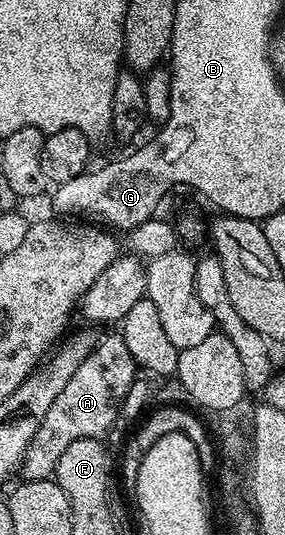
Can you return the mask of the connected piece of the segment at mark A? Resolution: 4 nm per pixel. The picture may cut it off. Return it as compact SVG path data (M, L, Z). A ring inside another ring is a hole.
M112 334L99 341L93 348L91 354L74 370L70 382L62 389L62 394L54 398L54 406L46 410L46 418L42 418L42 426L38 426L38 434L30 442L28 452L24 456L22 465L22 476L24 480L46 480L55 473L58 466L58 458L62 458L62 453L66 451L66 446L70 442L78 442L82 438L94 438L99 440L107 437L113 431L113 424L121 415L121 404L131 388L131 384L138 378L138 369L134 358L130 358L130 350L126 347L126 342L118 334Z

